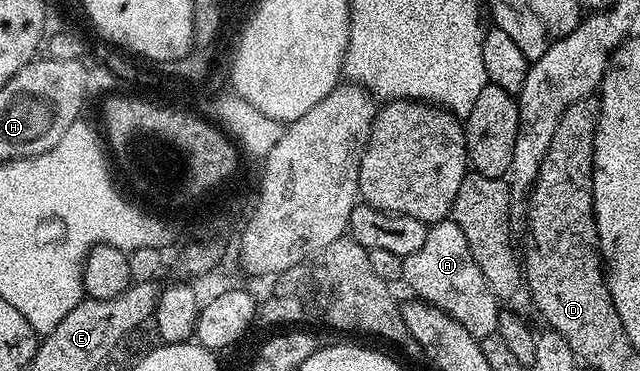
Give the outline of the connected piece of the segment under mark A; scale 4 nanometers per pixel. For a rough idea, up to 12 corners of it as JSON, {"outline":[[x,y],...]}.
{"outline":[[436,222],[403,259],[416,299],[473,337],[496,333],[489,292],[465,232]]}

